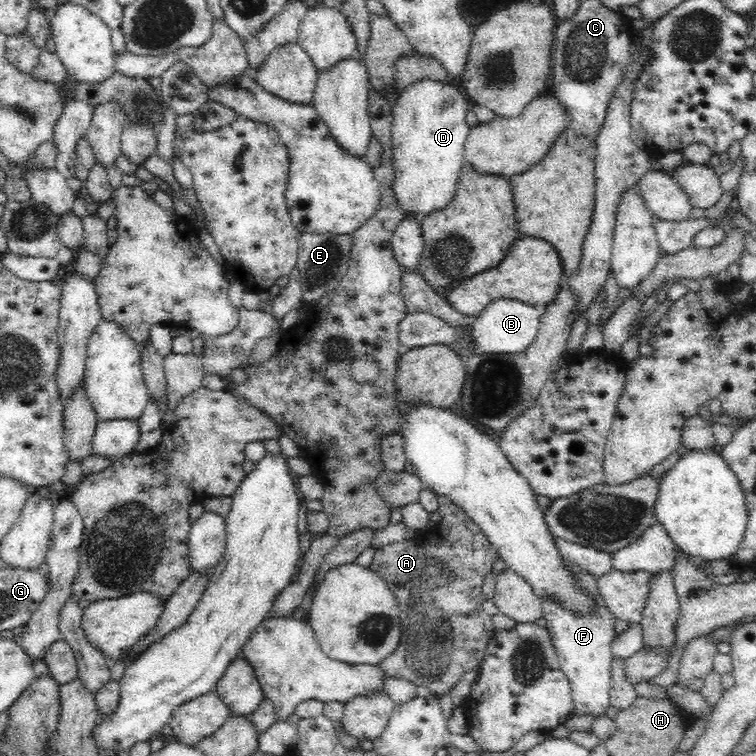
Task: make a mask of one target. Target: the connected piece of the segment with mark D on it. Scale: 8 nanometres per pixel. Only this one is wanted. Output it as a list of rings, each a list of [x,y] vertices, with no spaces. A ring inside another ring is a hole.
[[[423,78],[404,88],[396,103],[392,104],[391,139],[394,163],[394,193],[404,209],[404,213],[416,213],[423,217],[446,208],[455,197],[458,180],[465,165],[464,144],[470,134],[471,126],[466,121],[470,108],[469,100],[462,88],[454,81],[445,83]]]

